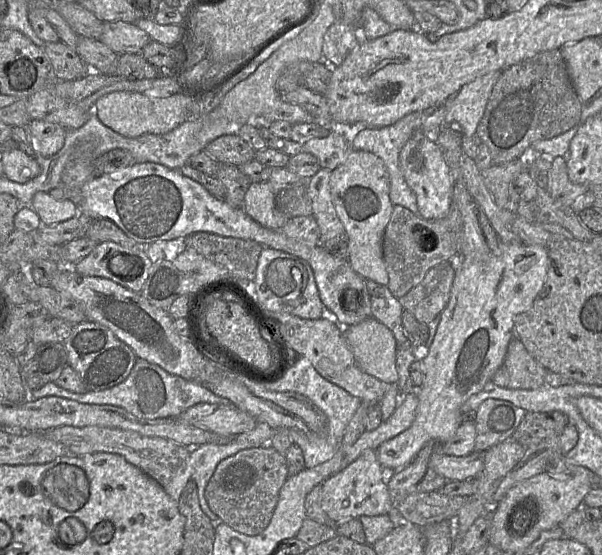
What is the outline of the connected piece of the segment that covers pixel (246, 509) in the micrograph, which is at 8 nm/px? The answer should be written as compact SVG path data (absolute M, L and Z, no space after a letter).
M261 446L223 459L205 489L209 508L232 529L249 536L260 534L268 526L279 491L288 478L284 455L271 446Z

